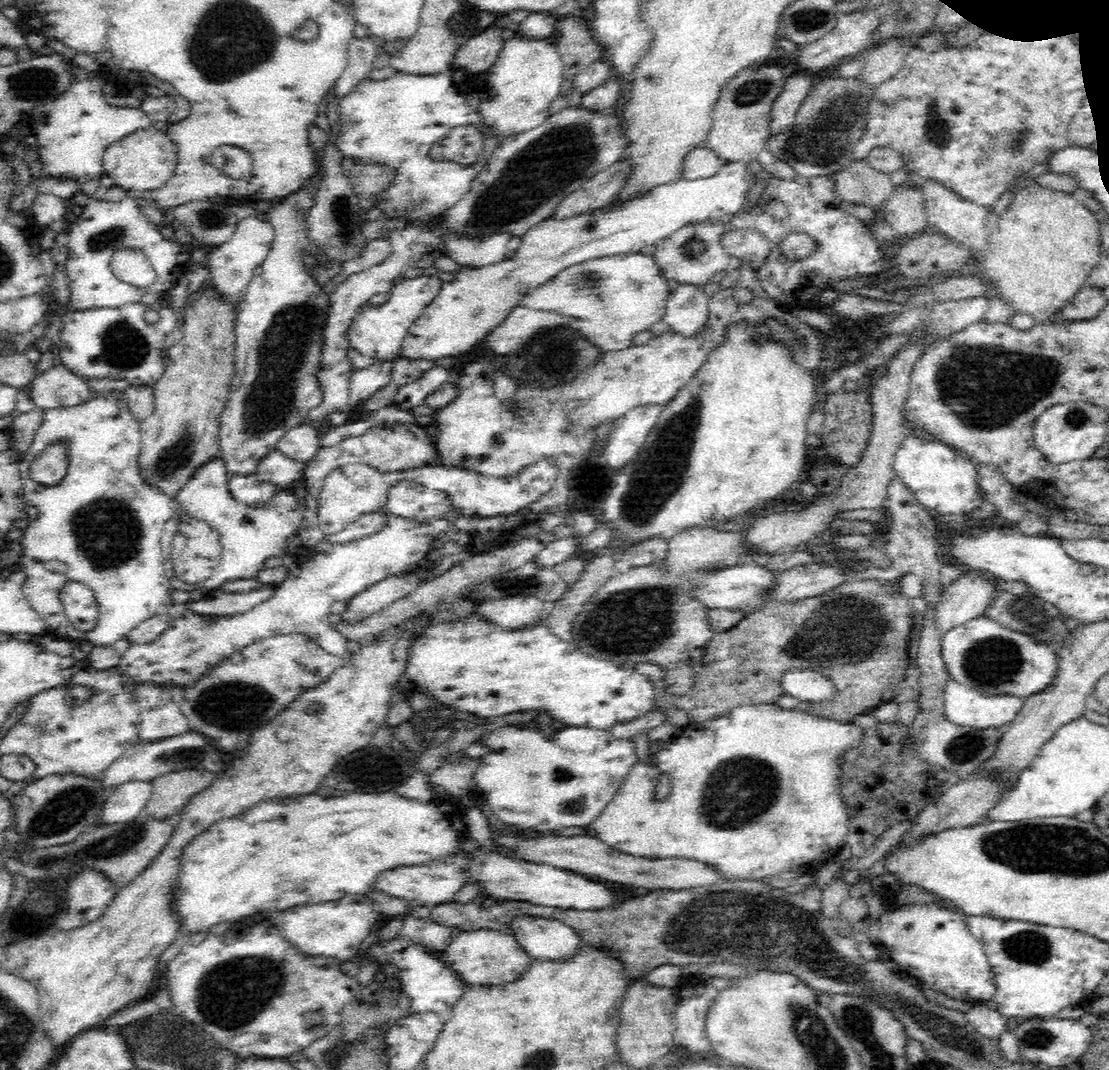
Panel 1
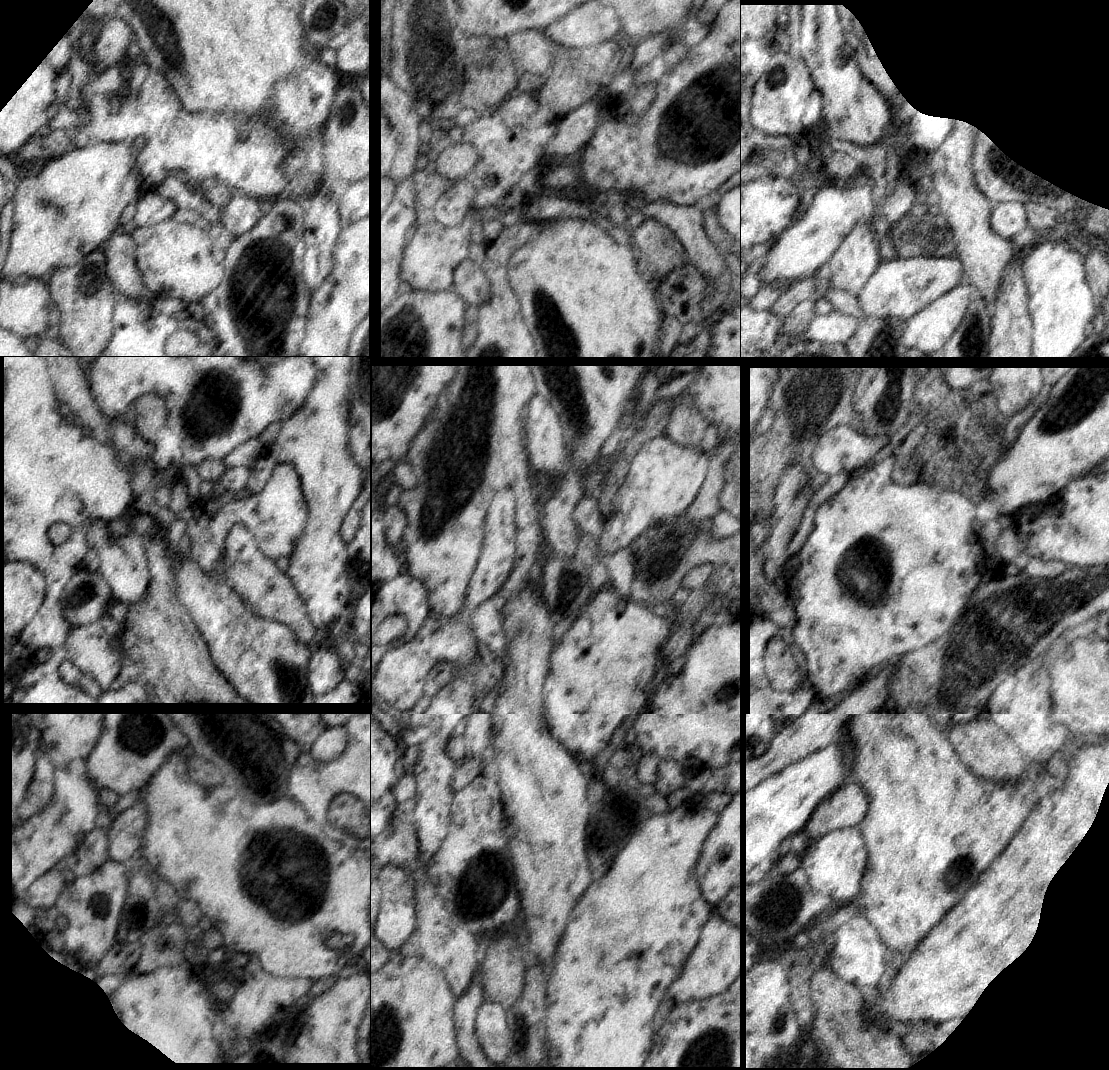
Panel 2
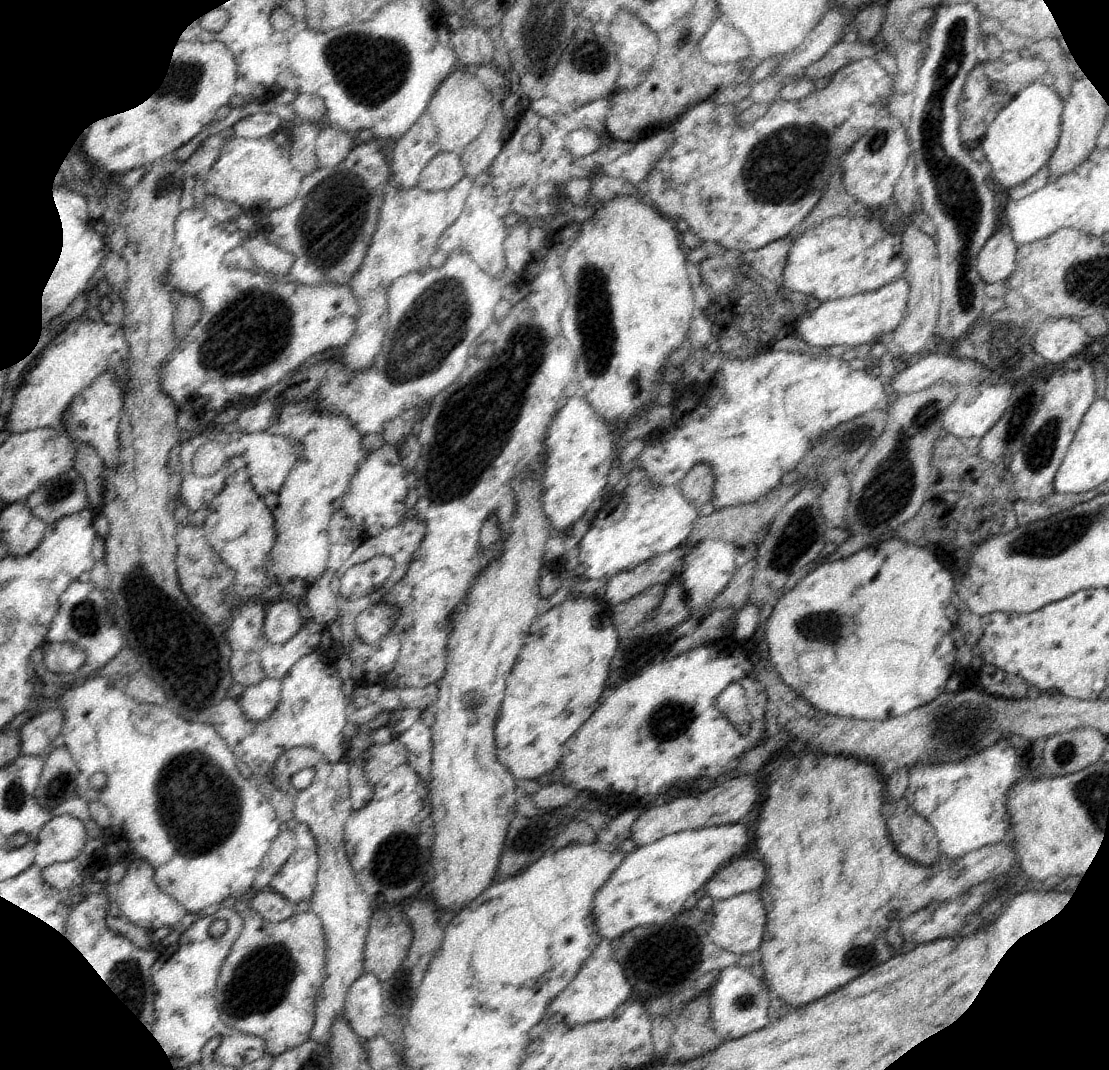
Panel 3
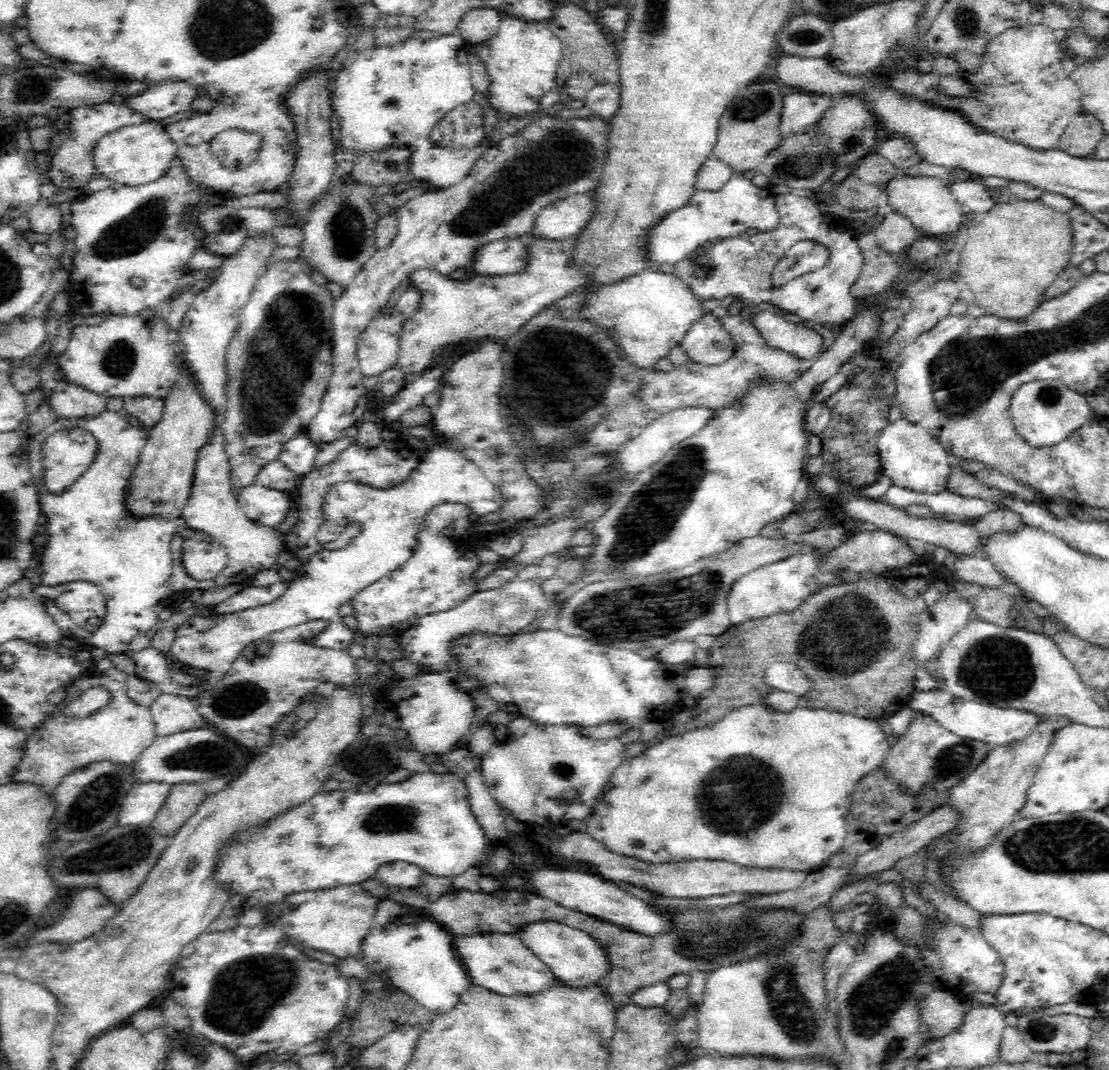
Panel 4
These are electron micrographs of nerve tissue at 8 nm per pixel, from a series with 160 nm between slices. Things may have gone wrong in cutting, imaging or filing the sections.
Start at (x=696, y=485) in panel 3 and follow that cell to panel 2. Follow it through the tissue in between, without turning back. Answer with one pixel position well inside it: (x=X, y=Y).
(x=685, y=427)

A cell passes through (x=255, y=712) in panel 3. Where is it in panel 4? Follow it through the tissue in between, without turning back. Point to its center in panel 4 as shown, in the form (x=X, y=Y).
(x=264, y=506)

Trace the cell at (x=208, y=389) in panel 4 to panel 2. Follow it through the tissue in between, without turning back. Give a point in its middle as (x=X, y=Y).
(x=123, y=563)

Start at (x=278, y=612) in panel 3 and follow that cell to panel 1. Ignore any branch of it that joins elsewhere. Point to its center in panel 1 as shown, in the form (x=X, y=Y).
(x=301, y=445)

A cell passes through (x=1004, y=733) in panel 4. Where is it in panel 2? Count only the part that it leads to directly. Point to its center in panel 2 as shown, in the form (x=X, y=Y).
(x=928, y=330)

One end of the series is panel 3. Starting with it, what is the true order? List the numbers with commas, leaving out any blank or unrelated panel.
3, 2, 1, 4

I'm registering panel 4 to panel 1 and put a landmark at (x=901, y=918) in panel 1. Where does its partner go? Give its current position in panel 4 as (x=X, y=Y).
(x=901, y=914)

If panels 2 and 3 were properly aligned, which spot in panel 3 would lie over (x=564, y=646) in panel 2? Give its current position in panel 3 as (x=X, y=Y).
(x=535, y=636)

